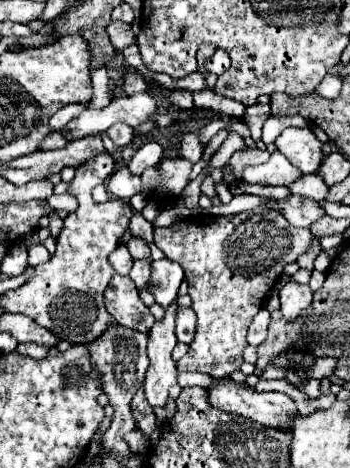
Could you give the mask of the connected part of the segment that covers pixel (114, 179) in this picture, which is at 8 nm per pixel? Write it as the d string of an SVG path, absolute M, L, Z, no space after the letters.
M125 166L113 172L113 176L107 182L107 190L121 200L129 200L133 194L141 192L141 178L133 176Z

